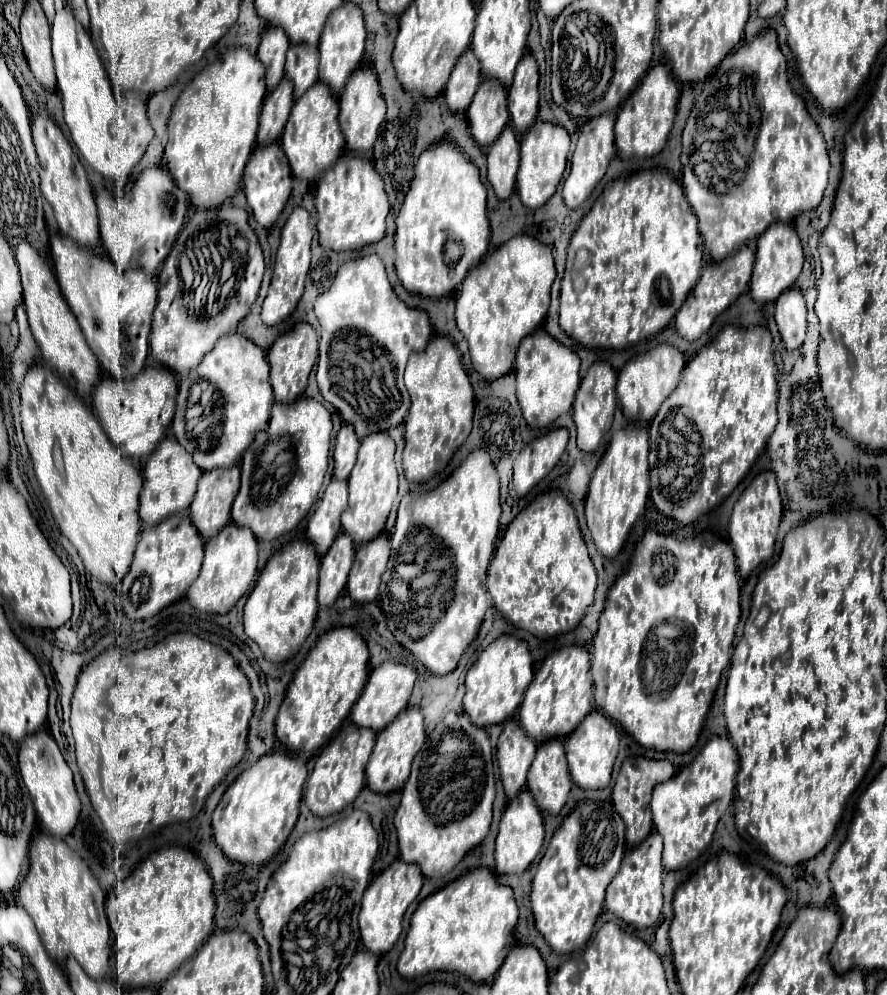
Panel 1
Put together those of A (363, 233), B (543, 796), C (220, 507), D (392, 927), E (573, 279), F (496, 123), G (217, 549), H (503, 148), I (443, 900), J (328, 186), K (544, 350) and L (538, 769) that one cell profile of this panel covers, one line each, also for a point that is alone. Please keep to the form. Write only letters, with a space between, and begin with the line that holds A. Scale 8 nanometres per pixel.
A J
B L
C
D
E
F
G
H
I
K

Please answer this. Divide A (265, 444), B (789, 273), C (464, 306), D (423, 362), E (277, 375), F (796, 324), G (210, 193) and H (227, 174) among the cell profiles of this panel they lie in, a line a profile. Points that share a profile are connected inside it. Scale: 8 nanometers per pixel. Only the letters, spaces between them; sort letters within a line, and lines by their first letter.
A
B
C
D
E
F
G H

